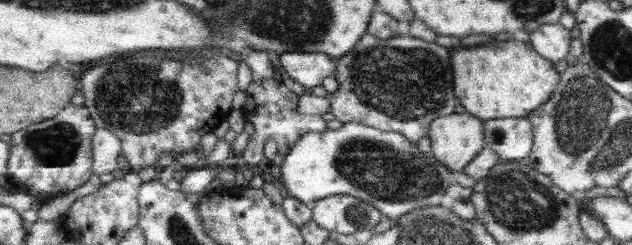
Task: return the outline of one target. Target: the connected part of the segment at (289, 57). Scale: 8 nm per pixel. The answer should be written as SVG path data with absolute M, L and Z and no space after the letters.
M287 53L279 59L289 77L304 88L322 86L327 77L335 77L338 71L336 59L327 53Z

